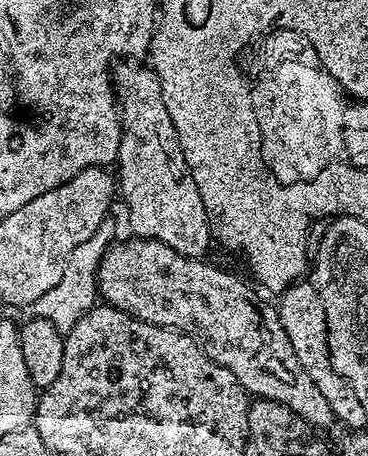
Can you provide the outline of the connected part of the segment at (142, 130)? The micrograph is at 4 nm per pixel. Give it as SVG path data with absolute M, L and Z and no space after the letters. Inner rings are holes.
M114 65L111 70L117 109L121 115L121 139L115 174L119 179L120 201L121 198L125 201L125 210L129 213L129 226L133 229L130 231L136 237L150 238L159 244L165 244L184 258L201 258L209 246L209 213L203 208L203 196L199 196L199 188L195 188L195 180L185 163L171 112L167 112L167 106L163 104L163 88L159 76L148 65L120 65Z

